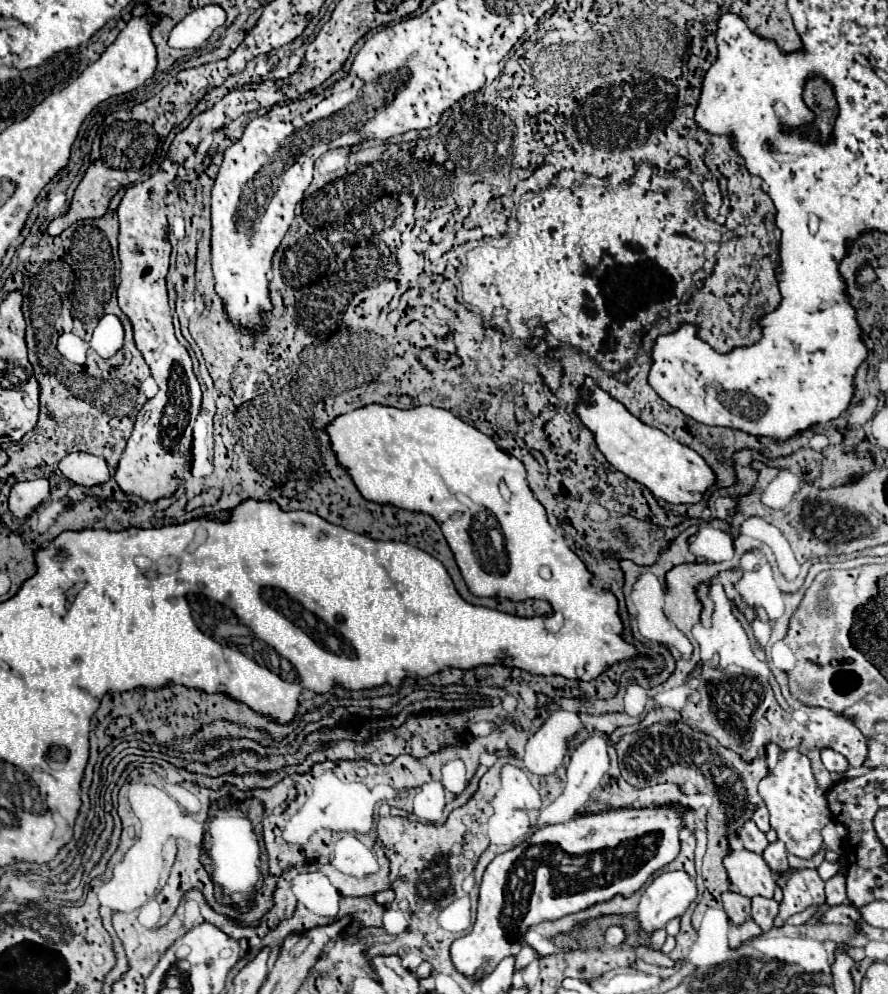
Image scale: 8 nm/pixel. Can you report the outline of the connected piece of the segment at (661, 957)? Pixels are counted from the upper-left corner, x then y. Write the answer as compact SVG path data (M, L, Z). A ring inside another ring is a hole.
M648 947L648 949L642 953L642 959L644 959L646 963L664 965L664 967L672 967L672 965L674 965L674 961L672 961L668 955L664 955L660 949L652 949L652 947Z

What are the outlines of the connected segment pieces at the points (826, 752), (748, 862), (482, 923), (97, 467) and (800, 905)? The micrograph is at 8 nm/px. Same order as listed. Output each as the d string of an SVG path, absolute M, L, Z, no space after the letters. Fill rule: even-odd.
M822 747L820 749L820 759L824 763L824 767L830 771L830 773L842 773L846 767L848 767L848 761L844 755L836 753L834 749L830 747Z
M728 849L724 857L724 867L728 871L730 883L734 885L732 891L746 897L774 895L776 879L760 855L752 855L752 851L744 849Z
M642 807L642 809L614 809L614 811L600 811L600 813L590 813L590 815L578 815L566 823L558 823L558 825L548 825L544 829L538 829L534 831L530 837L526 837L520 845L516 845L514 849L498 855L484 871L484 877L482 877L482 885L480 885L480 899L478 899L478 917L476 917L476 923L474 923L474 929L470 933L466 933L464 937L456 939L452 943L452 961L454 961L454 967L464 973L464 975L472 975L472 977L482 977L486 973L490 973L504 957L508 955L518 955L520 953L520 945L522 945L522 933L530 927L530 925L536 925L540 921L548 921L548 919L560 919L568 913L576 913L576 911L582 911L598 901L608 901L612 899L616 893L620 895L632 895L636 889L640 889L648 879L650 875L654 875L658 869L662 869L666 863L670 863L672 859L676 859L678 851L680 851L680 811L672 811L672 807ZM488 959L488 965L484 967L484 971L480 973L480 965L482 961Z
M74 452L64 457L58 464L58 468L70 481L78 485L98 485L106 479L110 479L110 469L104 461L104 457L92 457L86 452Z
M788 869L784 875L776 875L776 877L786 879L786 883L782 887L784 899L780 903L780 913L774 919L776 927L784 925L784 921L790 915L804 911L810 905L820 907L826 903L824 881L820 879L816 869Z

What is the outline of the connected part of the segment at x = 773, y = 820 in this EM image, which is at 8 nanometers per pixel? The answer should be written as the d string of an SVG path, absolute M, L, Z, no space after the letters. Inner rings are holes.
M796 749L780 751L776 767L760 779L758 793L770 811L770 825L772 829L776 829L778 839L786 845L788 853L802 859L810 859L822 847L822 827L832 821L826 793L822 793L816 783L810 759Z

